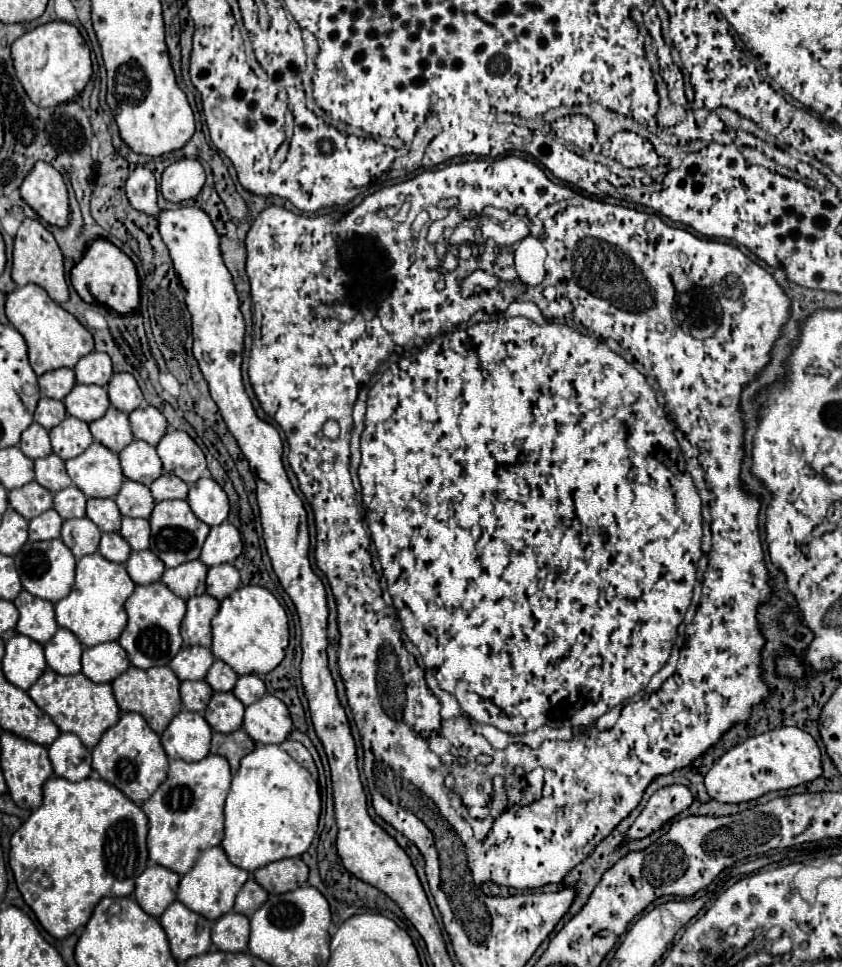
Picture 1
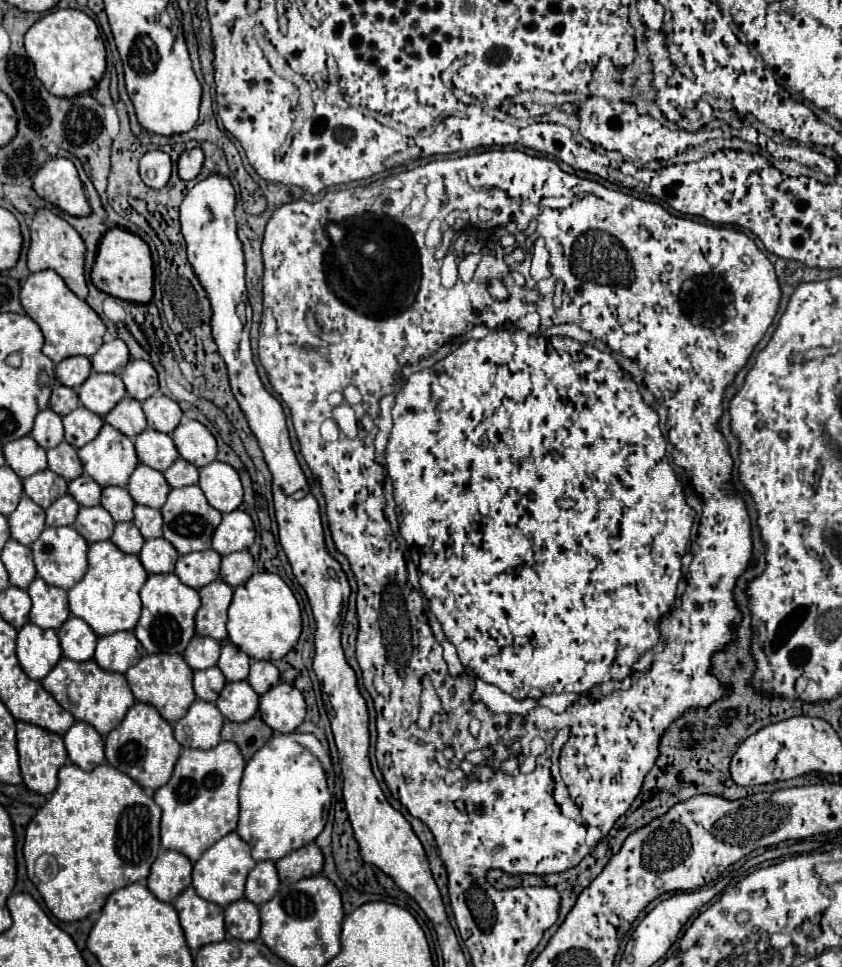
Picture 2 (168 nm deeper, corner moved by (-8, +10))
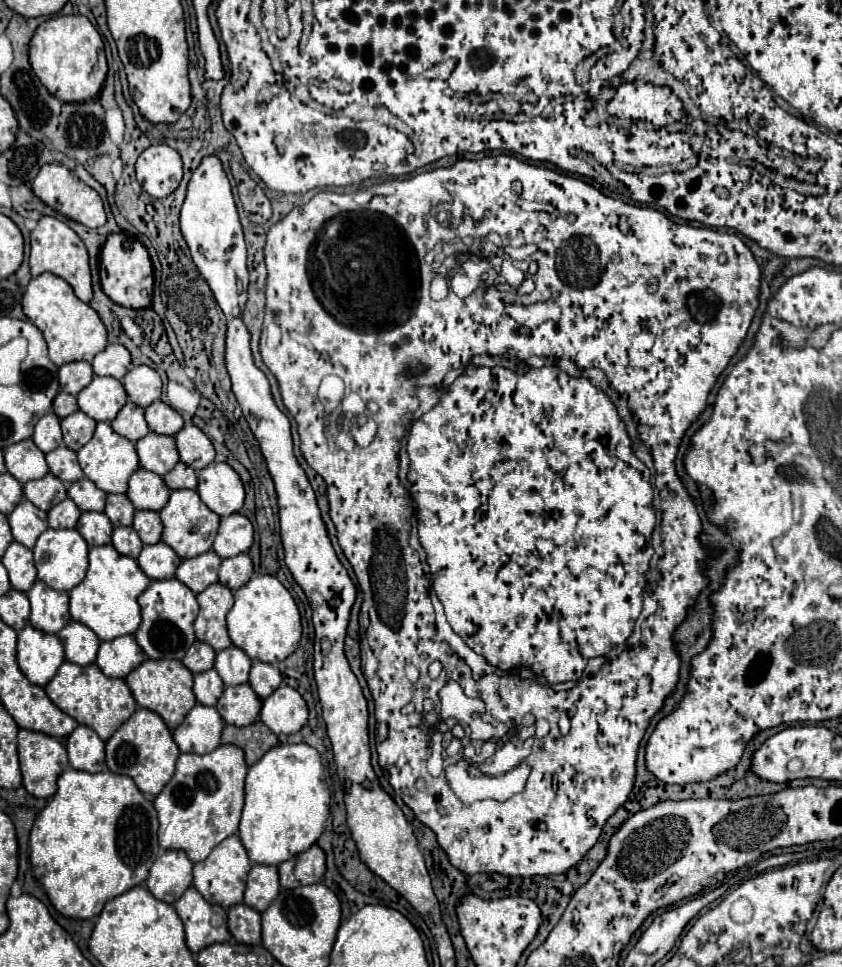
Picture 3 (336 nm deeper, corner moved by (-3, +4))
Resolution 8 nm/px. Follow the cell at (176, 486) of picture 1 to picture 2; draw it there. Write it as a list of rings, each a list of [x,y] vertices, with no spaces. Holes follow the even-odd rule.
[[[177,459],[165,473],[163,477],[167,479],[169,487],[185,487],[185,485],[195,485],[199,481],[199,471],[195,465]]]

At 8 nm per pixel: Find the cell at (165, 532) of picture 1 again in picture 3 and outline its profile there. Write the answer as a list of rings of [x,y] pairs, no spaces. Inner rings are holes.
[[[180,489],[180,491],[172,491],[170,501],[166,503],[166,507],[160,511],[162,523],[164,523],[164,533],[162,533],[162,541],[166,545],[170,545],[182,559],[190,559],[196,555],[202,555],[206,551],[212,549],[216,531],[218,531],[218,523],[220,517],[210,511],[198,497],[198,493],[194,489]]]

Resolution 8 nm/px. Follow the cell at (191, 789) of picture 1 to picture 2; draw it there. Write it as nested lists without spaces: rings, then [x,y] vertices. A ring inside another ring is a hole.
[[[221,741],[217,747],[213,747],[209,751],[183,749],[169,783],[155,791],[155,803],[163,811],[163,817],[161,817],[161,847],[183,853],[185,857],[189,857],[191,863],[195,863],[203,855],[205,849],[209,849],[213,843],[217,843],[223,835],[235,831],[237,819],[239,819],[237,793],[239,793],[243,767],[245,767],[245,761],[239,753],[239,747],[231,745],[231,741]]]

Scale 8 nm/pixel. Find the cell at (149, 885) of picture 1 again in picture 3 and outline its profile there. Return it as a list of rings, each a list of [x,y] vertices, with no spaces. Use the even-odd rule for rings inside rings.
[[[164,851],[156,859],[146,879],[150,893],[166,903],[176,903],[186,891],[186,887],[190,887],[190,883],[192,861],[184,851]]]

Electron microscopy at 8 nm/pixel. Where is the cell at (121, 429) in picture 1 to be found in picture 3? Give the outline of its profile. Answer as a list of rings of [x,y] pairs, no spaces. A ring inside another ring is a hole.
[[[128,401],[122,407],[122,411],[116,415],[116,419],[110,425],[118,435],[122,435],[134,443],[150,433],[148,423],[144,423],[144,409],[134,405],[132,401]]]

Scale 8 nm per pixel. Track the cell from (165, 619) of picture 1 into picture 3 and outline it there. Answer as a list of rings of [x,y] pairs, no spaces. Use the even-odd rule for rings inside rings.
[[[164,579],[152,581],[150,587],[140,595],[138,603],[142,607],[142,623],[136,631],[138,645],[150,659],[182,659],[192,641],[196,641],[192,627],[198,615],[196,595],[178,579]]]

